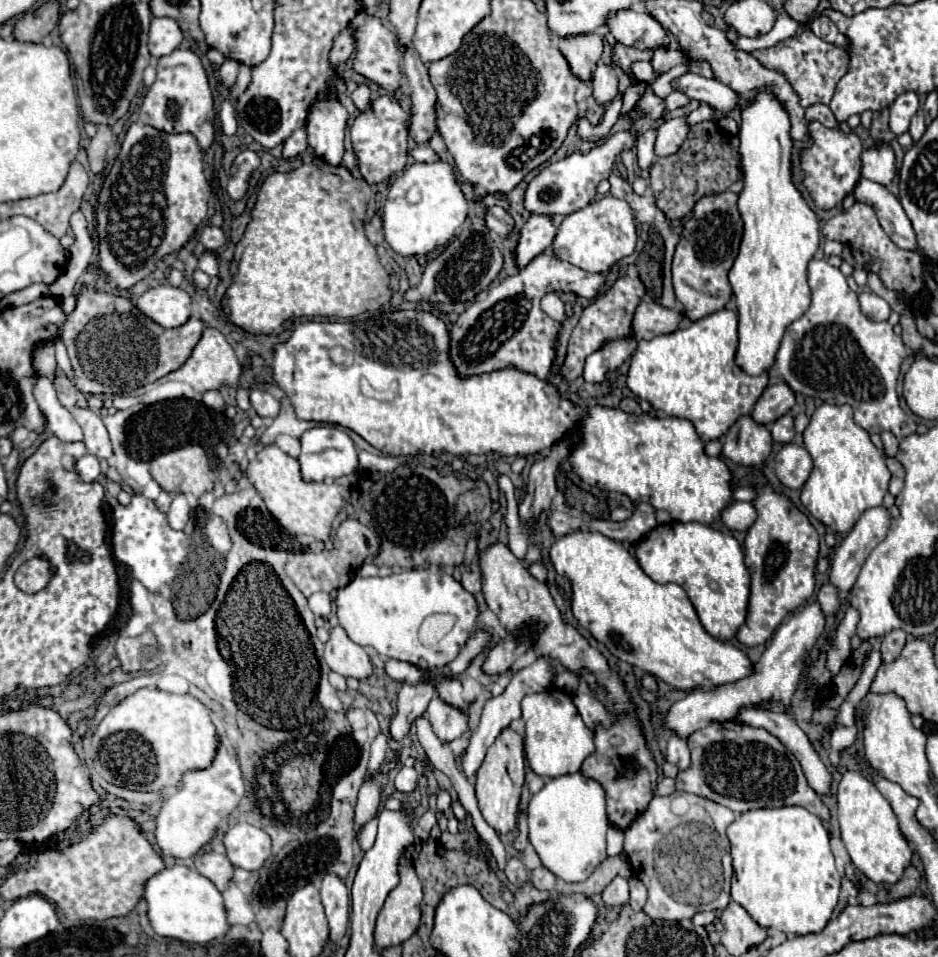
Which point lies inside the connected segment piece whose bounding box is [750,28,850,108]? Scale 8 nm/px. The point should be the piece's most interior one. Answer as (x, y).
(813, 67)

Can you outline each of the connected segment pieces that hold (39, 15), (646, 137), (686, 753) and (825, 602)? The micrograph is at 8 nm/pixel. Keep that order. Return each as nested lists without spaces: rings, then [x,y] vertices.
[[[42,6],[34,12],[24,14],[14,26],[14,38],[20,42],[42,42],[58,24],[56,8]]]
[[[650,130],[650,132],[644,132],[636,142],[636,146],[638,146],[638,166],[644,168],[644,170],[648,170],[652,160],[654,160],[654,140],[656,140],[656,132]]]
[[[670,736],[666,748],[666,760],[678,766],[678,770],[686,770],[690,764],[690,750],[686,746],[686,740],[680,740],[678,736]]]
[[[826,582],[822,588],[820,588],[820,592],[818,592],[818,602],[820,602],[820,606],[822,606],[822,610],[824,610],[824,614],[826,616],[830,616],[830,614],[834,614],[838,608],[840,608],[840,598],[838,598],[838,588],[836,586],[832,586],[830,582]]]

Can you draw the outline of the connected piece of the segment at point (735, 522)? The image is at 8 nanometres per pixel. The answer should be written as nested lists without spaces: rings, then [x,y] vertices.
[[[732,500],[722,512],[720,512],[720,520],[724,522],[726,528],[730,530],[748,530],[754,520],[756,520],[756,510],[750,502],[738,502],[738,500]]]

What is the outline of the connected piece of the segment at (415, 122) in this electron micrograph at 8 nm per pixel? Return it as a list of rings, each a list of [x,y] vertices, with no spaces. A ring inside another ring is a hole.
[[[402,48],[402,70],[408,78],[404,88],[410,96],[410,136],[416,144],[428,144],[436,132],[436,90],[430,84],[428,68],[412,48]]]

